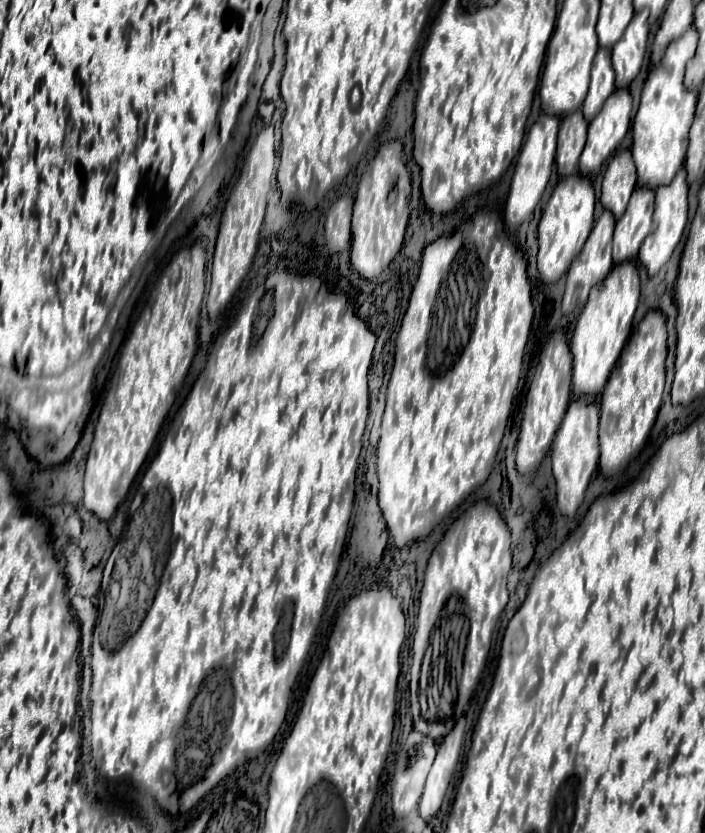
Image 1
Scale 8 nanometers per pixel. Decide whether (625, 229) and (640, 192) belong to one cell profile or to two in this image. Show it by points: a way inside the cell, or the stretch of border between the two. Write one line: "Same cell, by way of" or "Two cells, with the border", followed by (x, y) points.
Same cell, by way of (630, 231)

